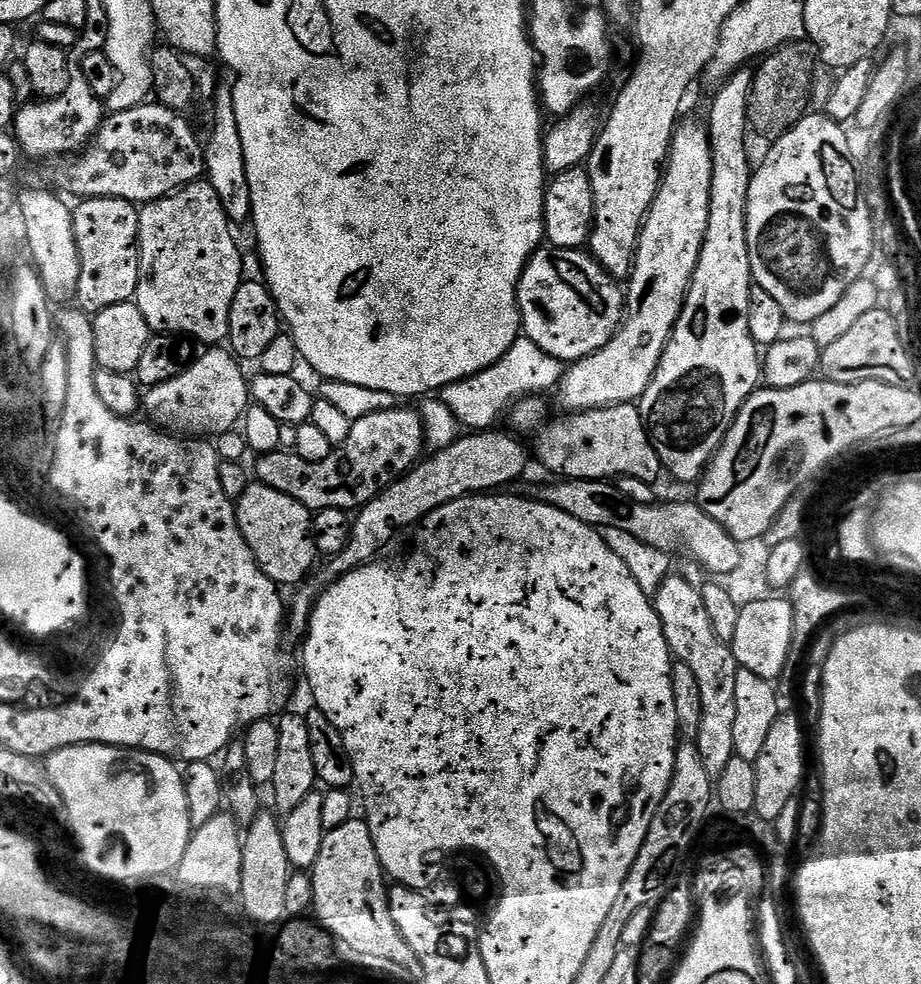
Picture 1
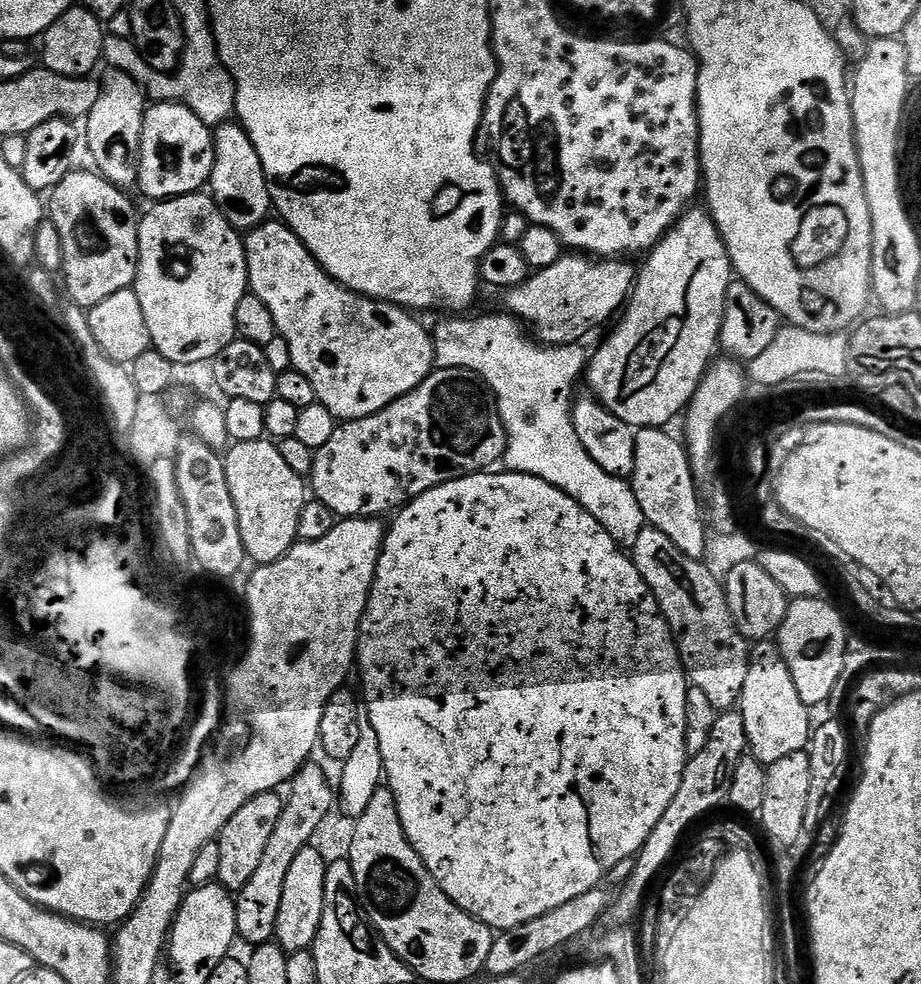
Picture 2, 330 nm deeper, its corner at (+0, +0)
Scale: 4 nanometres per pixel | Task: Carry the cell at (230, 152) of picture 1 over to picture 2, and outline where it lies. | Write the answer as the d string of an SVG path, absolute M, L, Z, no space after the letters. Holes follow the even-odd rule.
M269 218L251 229L243 242L251 295L262 298L262 303L270 309L277 333L286 338L286 346L290 346L292 367L310 378L317 401L326 406L337 421L378 414L378 410L390 406L390 402L410 394L410 390L417 388L436 368L431 331L427 327L424 329L409 309L351 292L339 284L324 271L287 224Z

